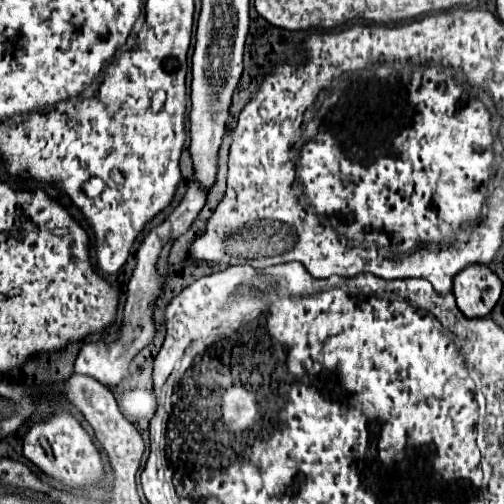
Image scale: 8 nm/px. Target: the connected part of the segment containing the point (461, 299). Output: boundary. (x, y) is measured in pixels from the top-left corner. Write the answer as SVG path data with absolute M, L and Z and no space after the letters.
M470 265L454 277L452 293L466 317L486 317L500 299L502 281L488 265Z

